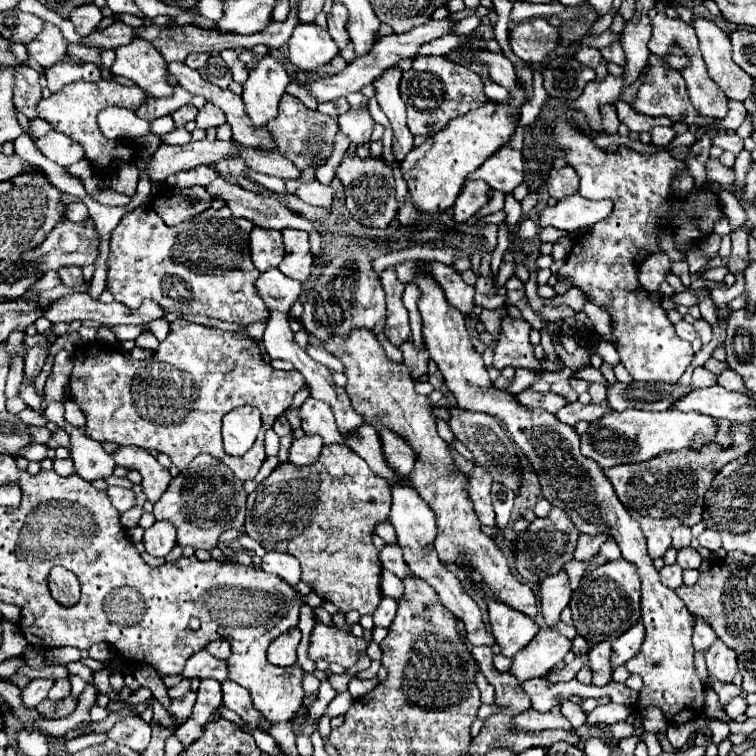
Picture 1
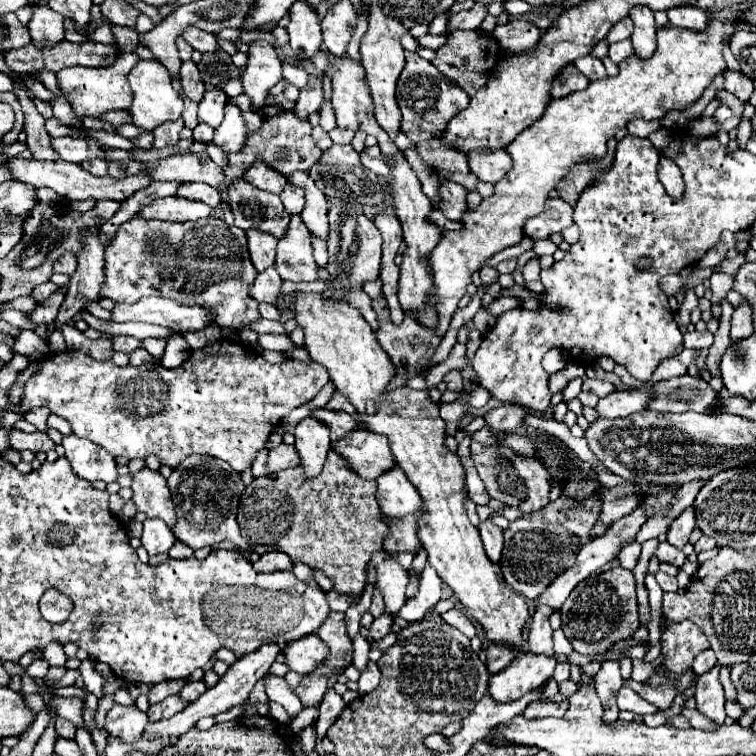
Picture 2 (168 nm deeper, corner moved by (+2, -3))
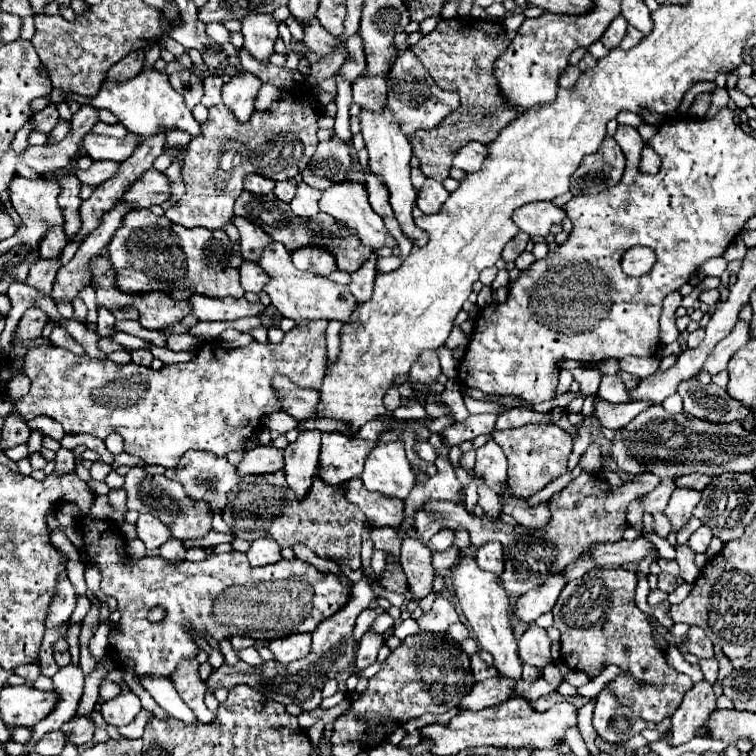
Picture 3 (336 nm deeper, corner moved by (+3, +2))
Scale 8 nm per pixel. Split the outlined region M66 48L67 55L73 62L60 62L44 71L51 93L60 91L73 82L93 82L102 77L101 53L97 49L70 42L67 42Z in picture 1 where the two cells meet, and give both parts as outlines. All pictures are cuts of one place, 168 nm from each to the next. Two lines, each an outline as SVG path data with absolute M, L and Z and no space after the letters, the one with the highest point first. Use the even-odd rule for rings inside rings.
M67 42L67 55L75 62L92 62L102 69L101 53L94 48L84 47L81 44Z
M60 62L44 71L48 89L51 93L62 90L65 85L78 81L93 82L99 80L101 69L94 63Z

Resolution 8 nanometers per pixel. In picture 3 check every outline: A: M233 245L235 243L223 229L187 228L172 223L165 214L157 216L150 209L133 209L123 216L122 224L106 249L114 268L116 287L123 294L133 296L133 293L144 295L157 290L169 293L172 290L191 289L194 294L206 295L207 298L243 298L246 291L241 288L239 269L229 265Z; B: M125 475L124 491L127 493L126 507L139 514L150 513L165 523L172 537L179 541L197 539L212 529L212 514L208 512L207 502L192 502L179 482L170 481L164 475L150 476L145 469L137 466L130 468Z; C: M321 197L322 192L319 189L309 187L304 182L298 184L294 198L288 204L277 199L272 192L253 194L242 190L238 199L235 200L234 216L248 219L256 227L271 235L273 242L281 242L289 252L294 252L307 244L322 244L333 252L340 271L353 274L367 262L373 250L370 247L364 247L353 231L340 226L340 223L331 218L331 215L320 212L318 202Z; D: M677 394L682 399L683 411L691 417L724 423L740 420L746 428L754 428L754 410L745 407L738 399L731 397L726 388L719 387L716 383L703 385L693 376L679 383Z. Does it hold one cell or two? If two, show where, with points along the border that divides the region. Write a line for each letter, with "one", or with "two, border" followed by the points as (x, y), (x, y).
A: one
B: one
C: two, border (288, 204), (290, 210), (296, 216), (312, 217), (320, 213)
D: one

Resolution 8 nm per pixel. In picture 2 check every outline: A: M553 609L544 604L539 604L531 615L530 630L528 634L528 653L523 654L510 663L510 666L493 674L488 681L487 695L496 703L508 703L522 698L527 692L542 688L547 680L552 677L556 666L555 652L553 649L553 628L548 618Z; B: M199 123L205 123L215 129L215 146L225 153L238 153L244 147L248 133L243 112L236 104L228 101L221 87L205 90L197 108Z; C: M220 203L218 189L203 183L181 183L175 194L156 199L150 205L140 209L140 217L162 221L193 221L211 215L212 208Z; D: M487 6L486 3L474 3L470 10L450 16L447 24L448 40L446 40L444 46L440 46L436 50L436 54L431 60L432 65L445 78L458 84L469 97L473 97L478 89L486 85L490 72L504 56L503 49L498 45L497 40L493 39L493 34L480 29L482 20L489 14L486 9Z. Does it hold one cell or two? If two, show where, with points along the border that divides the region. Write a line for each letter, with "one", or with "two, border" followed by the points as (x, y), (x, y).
A: two, border (529, 651), (542, 654), (554, 657)
B: two, border (228, 101), (224, 107), (223, 117), (215, 129)
C: two, border (172, 196), (202, 201), (212, 207)
D: two, border (479, 29), (456, 29), (447, 32)

